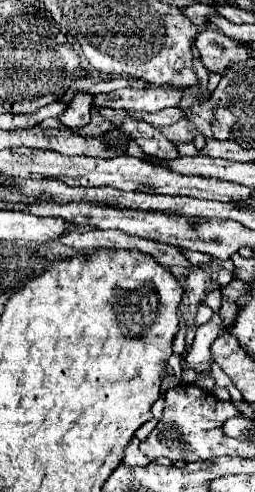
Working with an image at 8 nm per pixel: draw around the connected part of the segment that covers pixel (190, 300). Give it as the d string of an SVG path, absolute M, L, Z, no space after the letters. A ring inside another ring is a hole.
M170 267L168 269L172 275L178 277L180 287L184 289L182 297L182 323L184 325L194 325L194 317L202 301L210 291L214 291L214 281L212 277L202 269L202 267Z

